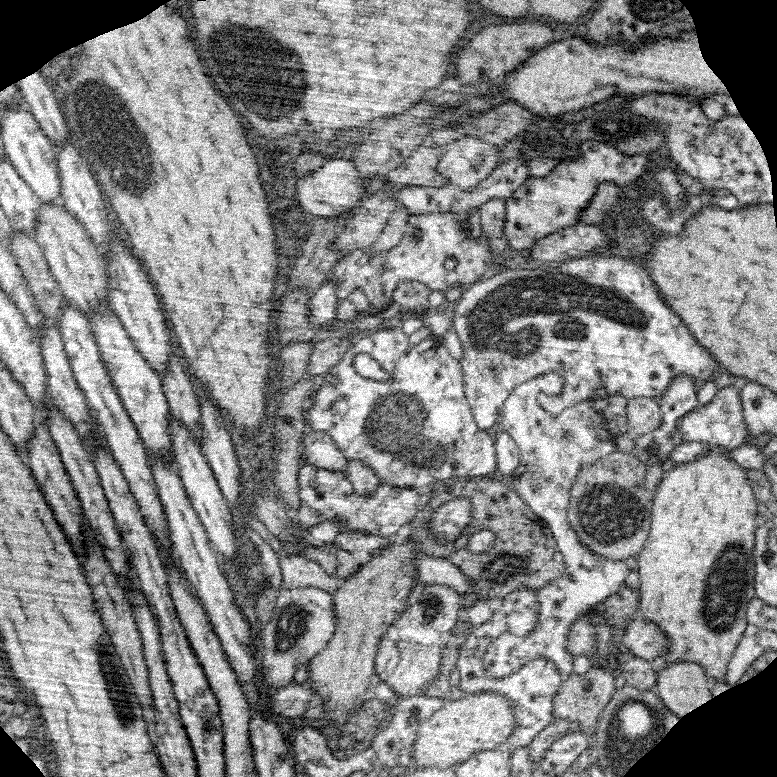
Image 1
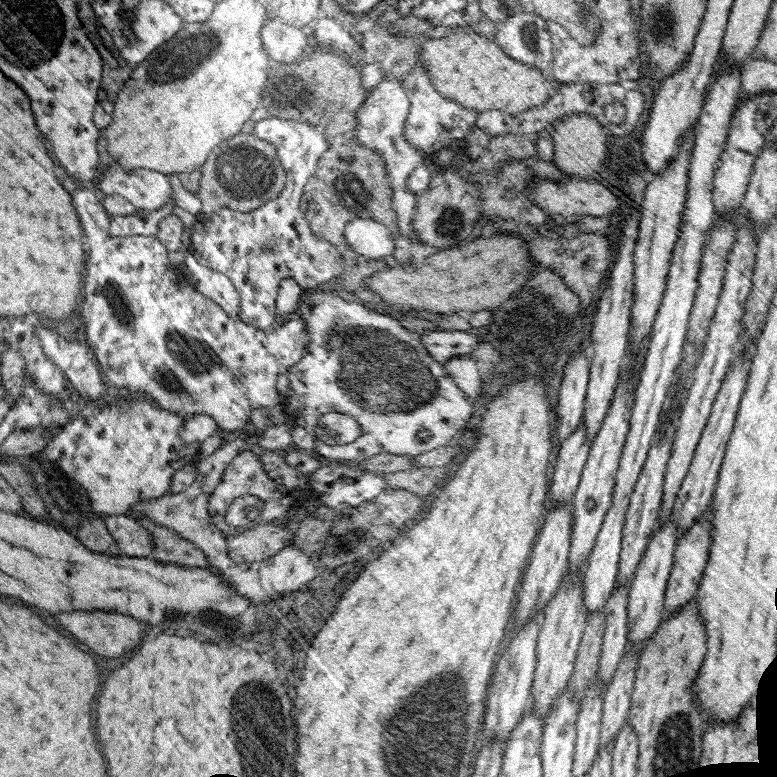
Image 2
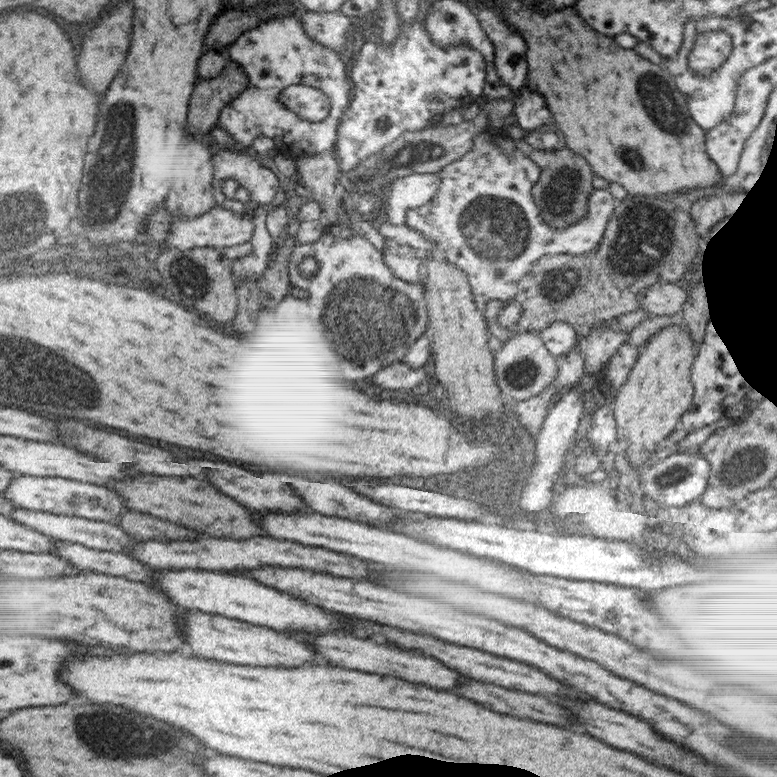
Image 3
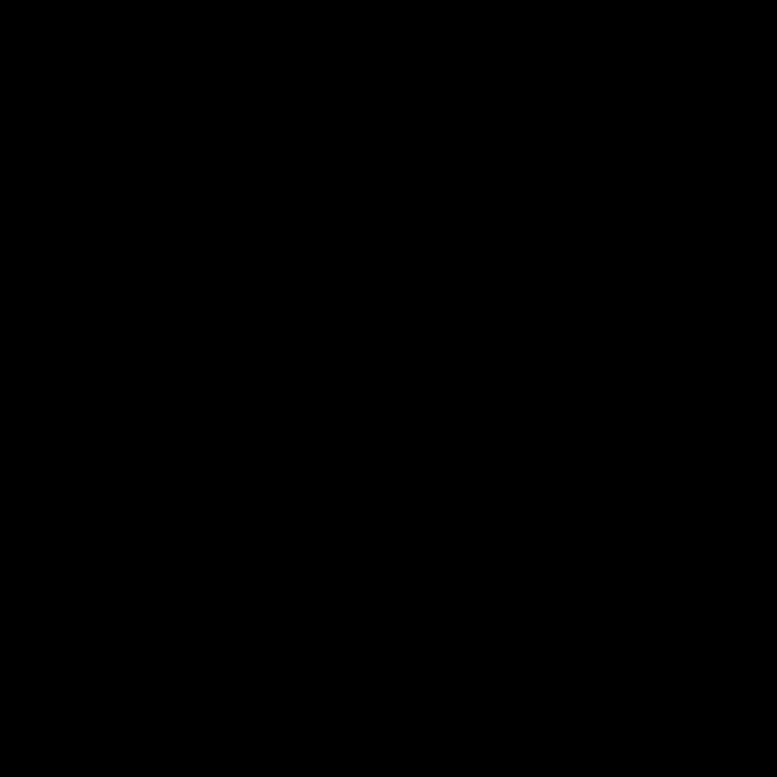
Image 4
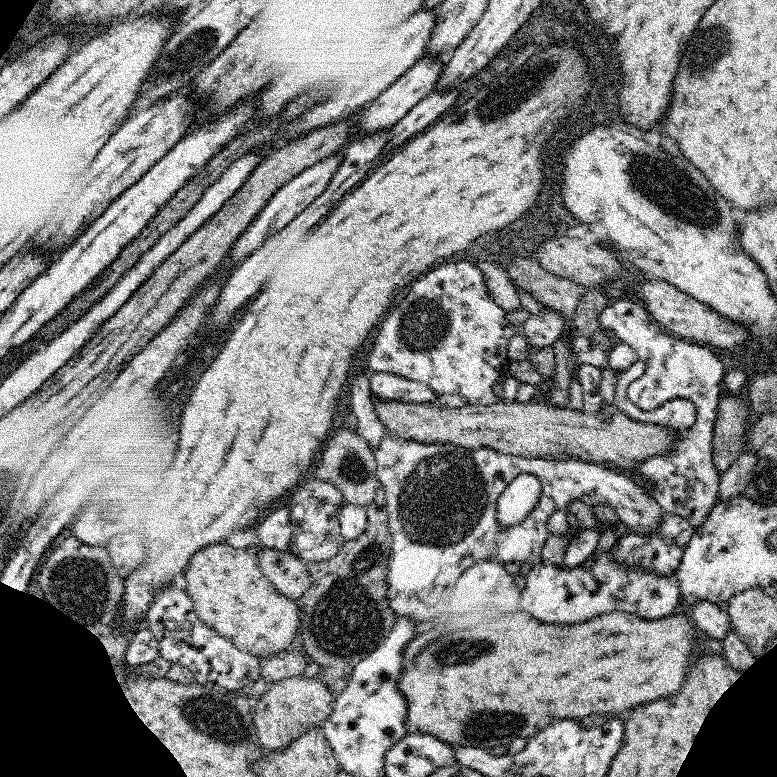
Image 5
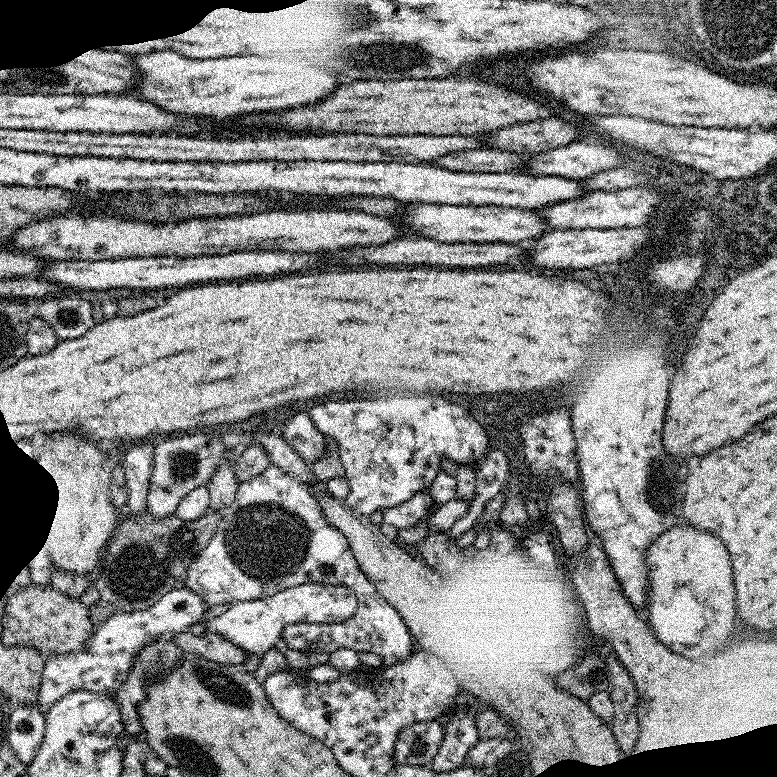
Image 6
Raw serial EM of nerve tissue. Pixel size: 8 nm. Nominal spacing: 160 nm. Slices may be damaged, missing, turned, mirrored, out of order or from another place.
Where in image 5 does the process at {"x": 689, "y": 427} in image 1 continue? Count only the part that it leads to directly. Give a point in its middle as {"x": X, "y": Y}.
{"x": 483, "y": 584}

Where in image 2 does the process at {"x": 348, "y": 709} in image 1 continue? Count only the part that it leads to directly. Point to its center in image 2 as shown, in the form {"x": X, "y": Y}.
{"x": 475, "y": 279}

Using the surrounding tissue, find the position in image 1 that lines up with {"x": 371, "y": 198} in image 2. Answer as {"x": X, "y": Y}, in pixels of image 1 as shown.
{"x": 502, "y": 572}

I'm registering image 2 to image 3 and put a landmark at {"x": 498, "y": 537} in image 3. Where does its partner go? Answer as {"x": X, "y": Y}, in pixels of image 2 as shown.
{"x": 615, "y": 252}

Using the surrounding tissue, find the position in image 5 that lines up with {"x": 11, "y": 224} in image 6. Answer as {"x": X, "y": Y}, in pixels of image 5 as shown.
{"x": 0, "y": 486}

